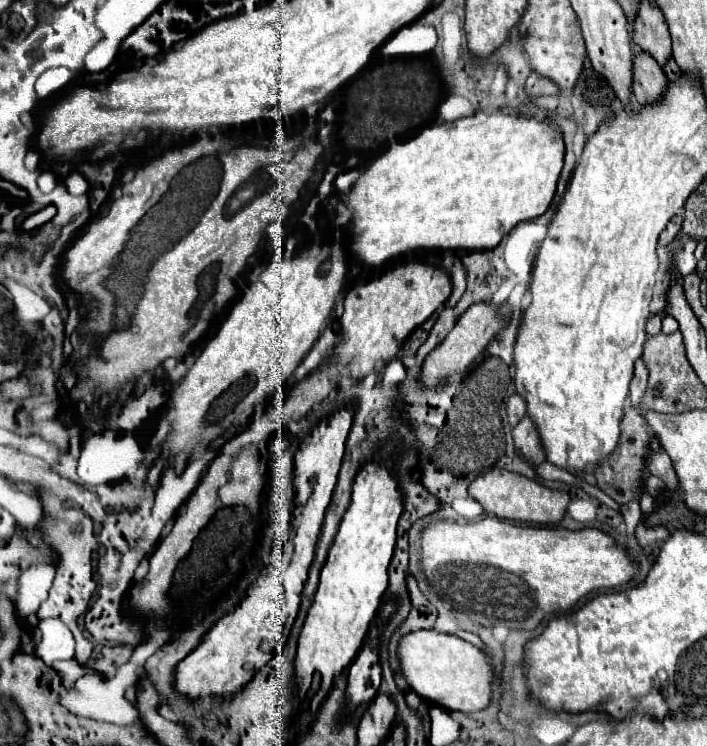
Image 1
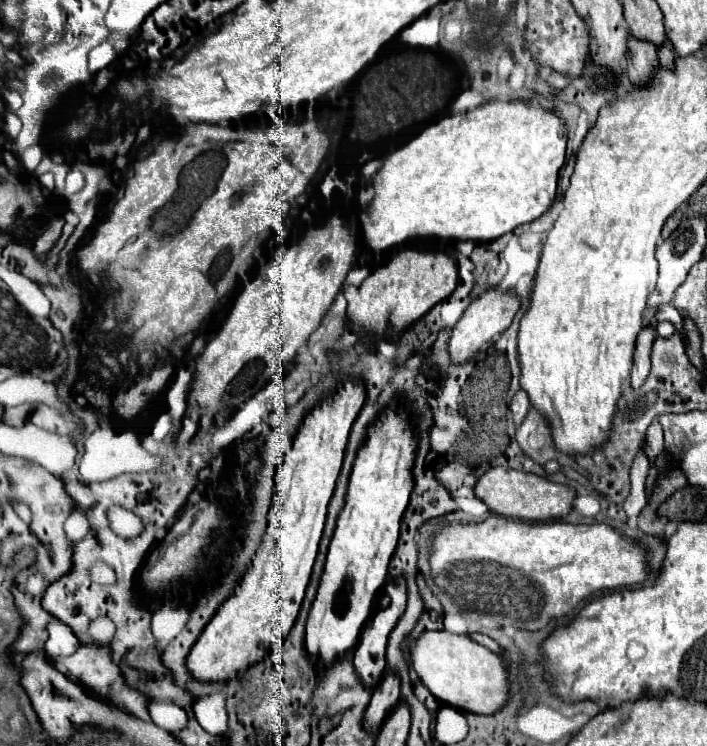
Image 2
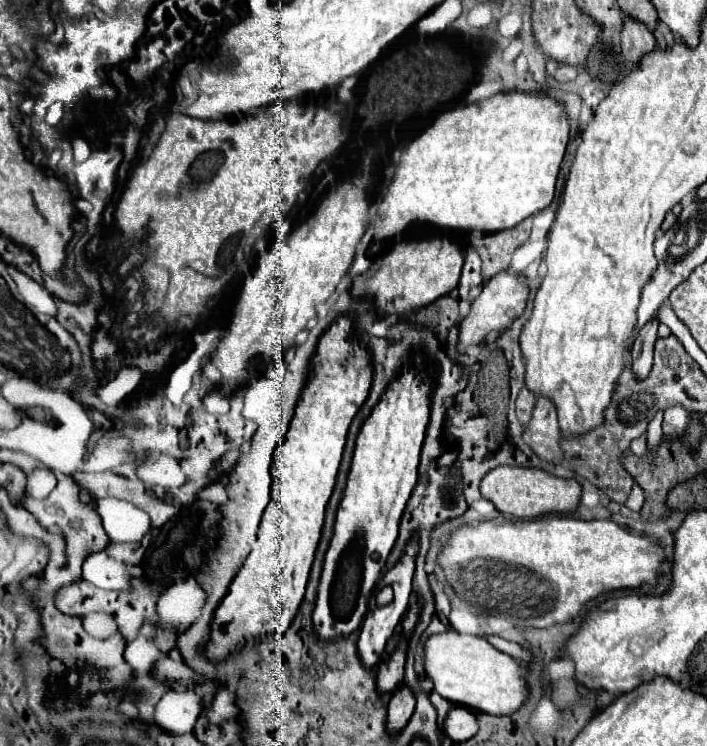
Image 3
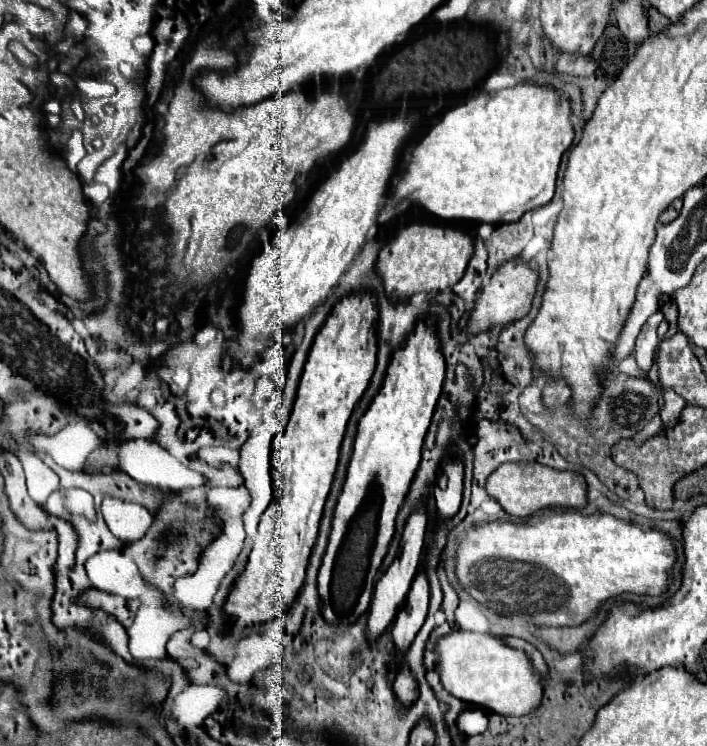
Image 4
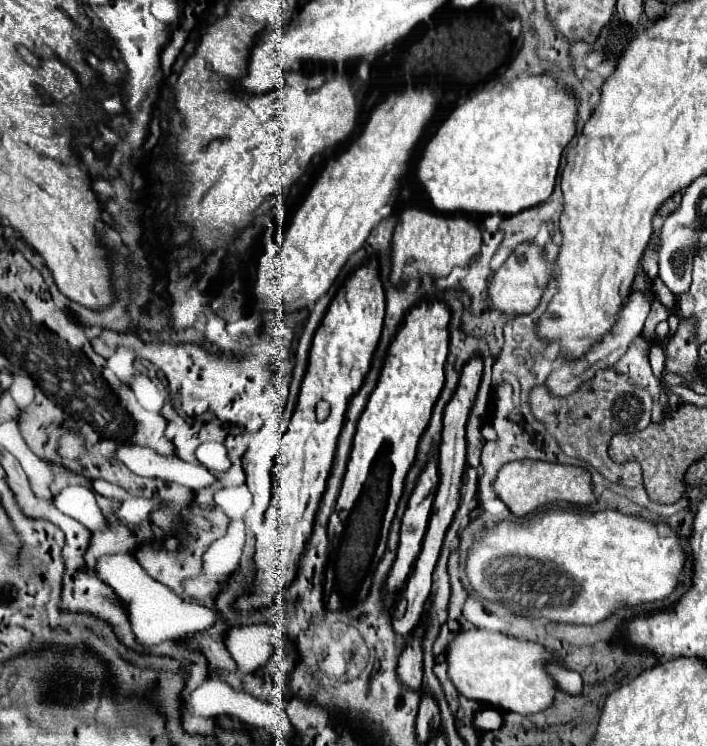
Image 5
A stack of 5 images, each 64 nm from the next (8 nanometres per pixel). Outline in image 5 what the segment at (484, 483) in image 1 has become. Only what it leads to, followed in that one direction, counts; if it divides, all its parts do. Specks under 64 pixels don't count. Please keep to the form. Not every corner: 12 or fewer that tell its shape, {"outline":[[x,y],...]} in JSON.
{"outline":[[506,464],[494,484],[514,516],[548,502],[596,504],[586,468]]}

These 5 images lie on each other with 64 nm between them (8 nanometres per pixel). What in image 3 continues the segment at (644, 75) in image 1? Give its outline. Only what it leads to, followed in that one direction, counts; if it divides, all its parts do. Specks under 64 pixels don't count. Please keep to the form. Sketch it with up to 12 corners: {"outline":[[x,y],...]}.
{"outline":[[622,14],[622,56],[630,68],[656,48],[640,20]]}

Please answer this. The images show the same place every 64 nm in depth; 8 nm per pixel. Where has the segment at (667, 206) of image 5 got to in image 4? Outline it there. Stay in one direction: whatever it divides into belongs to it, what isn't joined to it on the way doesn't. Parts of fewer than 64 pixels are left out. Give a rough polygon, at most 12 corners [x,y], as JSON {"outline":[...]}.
{"outline":[[674,200],[662,214],[660,222],[674,220],[682,208],[682,200]]}

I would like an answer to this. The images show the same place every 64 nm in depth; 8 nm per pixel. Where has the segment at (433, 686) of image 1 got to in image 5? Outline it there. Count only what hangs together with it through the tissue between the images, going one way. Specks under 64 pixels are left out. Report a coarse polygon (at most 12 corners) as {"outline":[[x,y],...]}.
{"outline":[[468,630],[448,644],[460,694],[504,712],[552,706],[552,648]]}

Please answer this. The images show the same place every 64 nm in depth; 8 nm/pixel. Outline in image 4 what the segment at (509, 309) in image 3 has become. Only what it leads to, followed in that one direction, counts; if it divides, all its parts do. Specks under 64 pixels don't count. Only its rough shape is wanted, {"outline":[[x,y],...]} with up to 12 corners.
{"outline":[[520,256],[482,288],[466,332],[506,326],[532,308],[538,270]]}

